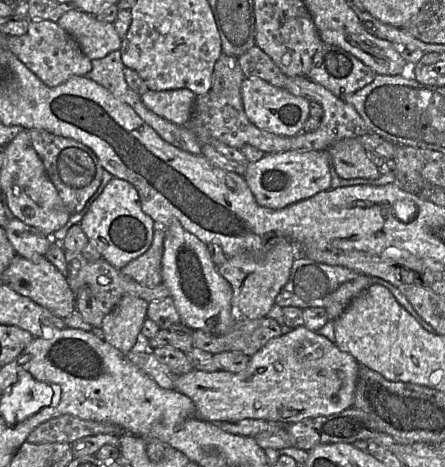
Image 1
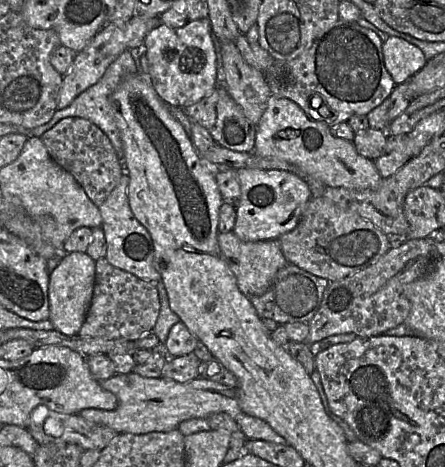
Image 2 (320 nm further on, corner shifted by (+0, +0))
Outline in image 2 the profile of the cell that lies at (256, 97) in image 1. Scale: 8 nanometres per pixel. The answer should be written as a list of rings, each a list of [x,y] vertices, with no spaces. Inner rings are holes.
[[[272,94],[256,126],[253,153],[286,161],[296,166],[303,176],[315,179],[326,187],[373,190],[383,180],[375,162],[361,156],[353,142],[335,137],[328,125],[312,120],[291,100]]]

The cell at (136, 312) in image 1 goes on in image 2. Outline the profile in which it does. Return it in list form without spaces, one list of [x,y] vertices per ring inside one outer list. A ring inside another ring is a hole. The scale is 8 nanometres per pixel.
[[[116,373],[111,378],[100,381],[101,387],[113,393],[118,399],[114,410],[88,408],[80,414],[85,420],[107,426],[119,434],[147,434],[169,432],[178,428],[185,420],[208,418],[214,413],[225,412],[238,424],[249,440],[262,440],[276,444],[286,444],[286,440],[265,421],[245,414],[239,405],[239,390],[204,378],[180,383],[166,378],[145,378],[136,373]]]

